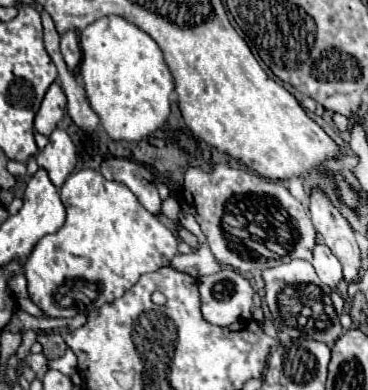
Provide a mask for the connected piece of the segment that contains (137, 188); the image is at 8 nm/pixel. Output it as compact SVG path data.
M112 157L100 165L100 173L108 181L118 181L130 187L130 191L150 213L160 213L160 197L154 185L154 173L148 167L130 159Z

